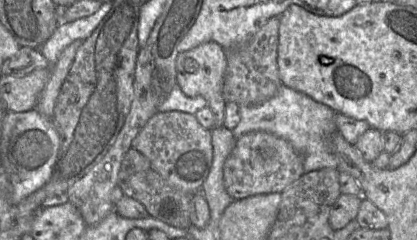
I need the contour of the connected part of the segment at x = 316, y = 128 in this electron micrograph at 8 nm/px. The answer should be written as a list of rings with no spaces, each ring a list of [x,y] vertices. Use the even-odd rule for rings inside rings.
[[[284,84],[276,94],[257,105],[239,105],[240,122],[232,130],[236,138],[252,131],[265,131],[288,141],[300,155],[304,172],[322,168],[338,168],[338,160],[330,150],[329,139],[338,131],[335,123],[336,111],[300,91]]]

